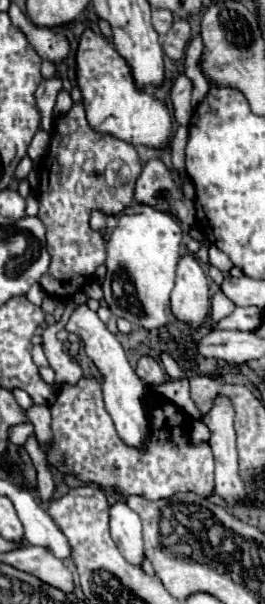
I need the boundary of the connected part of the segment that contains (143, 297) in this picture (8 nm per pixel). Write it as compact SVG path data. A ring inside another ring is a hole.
M132 204L120 216L106 216L94 210L90 224L94 230L100 230L106 240L108 272L102 290L112 314L146 330L158 330L172 324L176 318L170 310L170 292L174 288L174 268L180 258L182 240L178 222L150 206Z

